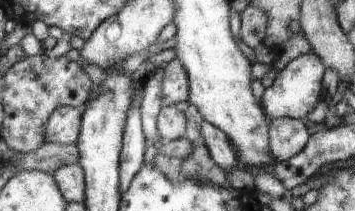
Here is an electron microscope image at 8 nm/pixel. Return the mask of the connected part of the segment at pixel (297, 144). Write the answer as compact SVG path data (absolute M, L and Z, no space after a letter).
M280 117L273 119L270 128L270 145L276 161L294 157L308 143L306 125L296 118Z

